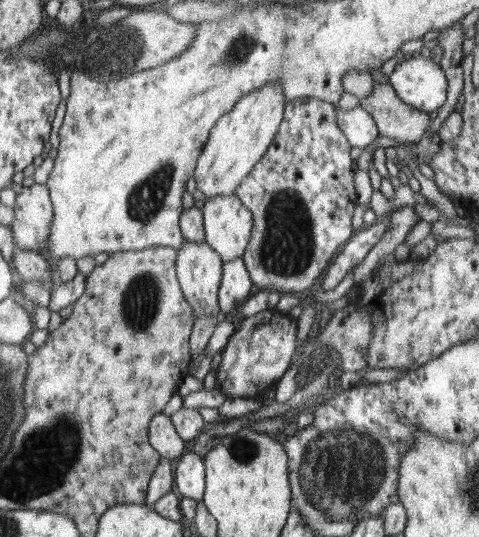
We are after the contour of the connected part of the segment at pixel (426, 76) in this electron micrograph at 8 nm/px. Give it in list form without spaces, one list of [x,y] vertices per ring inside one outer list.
[[[415,55],[396,65],[389,83],[403,103],[422,112],[439,110],[446,102],[448,81],[441,65]]]

